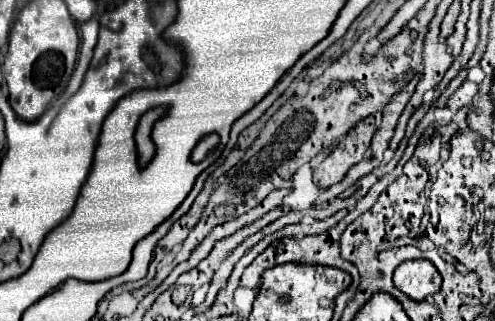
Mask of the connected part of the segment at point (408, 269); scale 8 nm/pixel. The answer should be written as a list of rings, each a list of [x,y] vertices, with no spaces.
[[[408,260],[394,270],[394,284],[412,300],[424,300],[440,290],[442,278],[428,260]]]

